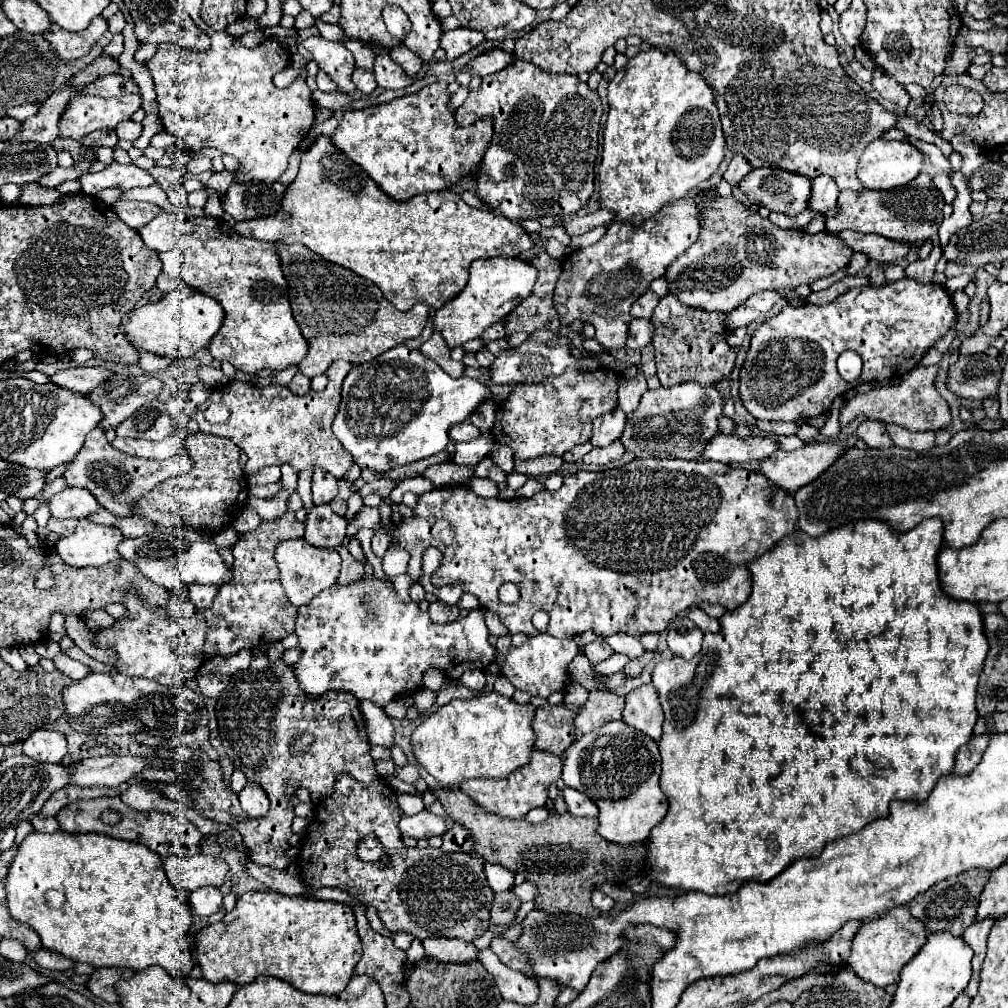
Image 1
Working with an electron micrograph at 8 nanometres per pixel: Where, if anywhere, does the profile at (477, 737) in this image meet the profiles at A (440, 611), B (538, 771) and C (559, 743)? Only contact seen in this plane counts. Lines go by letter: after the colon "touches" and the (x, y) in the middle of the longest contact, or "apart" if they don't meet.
A: apart
B: touches (499, 778)
C: touches (533, 729)

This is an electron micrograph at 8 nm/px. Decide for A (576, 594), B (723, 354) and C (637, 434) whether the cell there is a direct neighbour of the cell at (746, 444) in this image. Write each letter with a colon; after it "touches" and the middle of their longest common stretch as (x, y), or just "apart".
A: touches (720, 462)
B: apart
C: touches (706, 443)

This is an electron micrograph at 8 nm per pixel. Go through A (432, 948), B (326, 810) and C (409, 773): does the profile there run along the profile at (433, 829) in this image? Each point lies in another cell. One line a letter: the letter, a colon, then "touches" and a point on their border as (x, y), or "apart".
A: apart
B: touches (398, 825)
C: apart

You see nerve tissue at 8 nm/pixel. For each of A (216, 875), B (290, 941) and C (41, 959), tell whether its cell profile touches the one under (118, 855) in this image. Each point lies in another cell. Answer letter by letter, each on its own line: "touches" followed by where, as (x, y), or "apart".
A: touches (168, 878)
B: touches (192, 949)
C: touches (59, 953)

